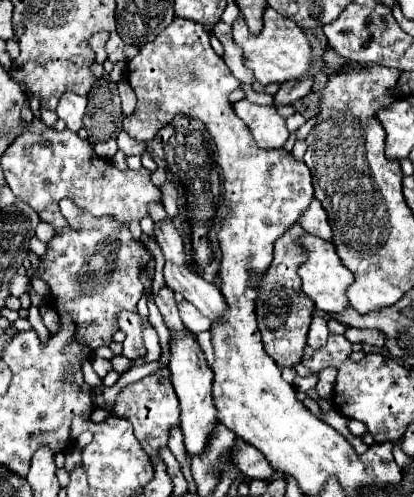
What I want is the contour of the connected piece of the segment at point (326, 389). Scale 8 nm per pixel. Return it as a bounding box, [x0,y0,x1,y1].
[315,368,337,398]

